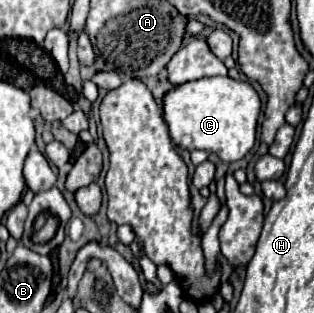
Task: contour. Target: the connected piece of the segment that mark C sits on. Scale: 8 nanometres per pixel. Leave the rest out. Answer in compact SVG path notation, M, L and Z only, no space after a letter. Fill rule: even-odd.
M204 77L174 85L164 95L164 121L170 139L180 149L202 149L216 153L222 161L242 159L256 141L256 123L260 115L260 99L250 83L230 77Z

